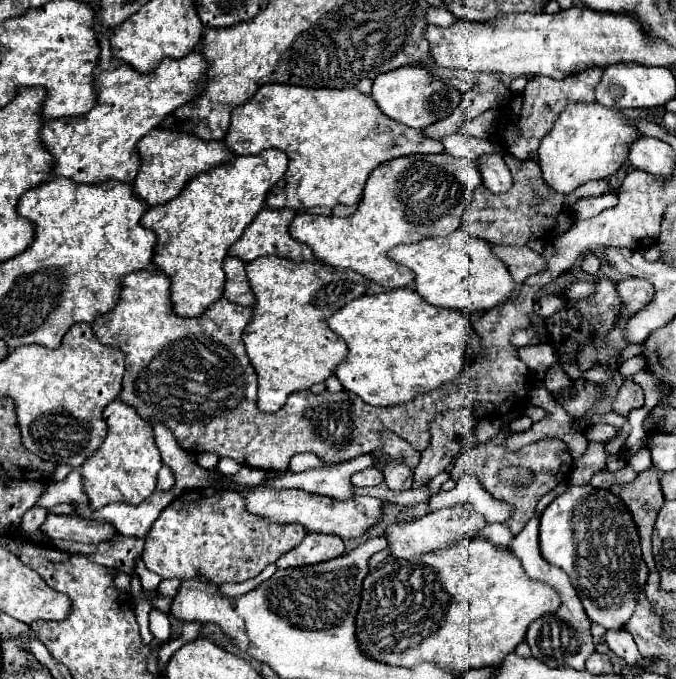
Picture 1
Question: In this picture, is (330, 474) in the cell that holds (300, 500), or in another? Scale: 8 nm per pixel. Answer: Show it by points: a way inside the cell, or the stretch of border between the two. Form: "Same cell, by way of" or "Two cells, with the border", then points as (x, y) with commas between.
Two cells, with the border (261, 486), (280, 491), (302, 489), (302, 491), (307, 491), (308, 493), (343, 500), (353, 496)

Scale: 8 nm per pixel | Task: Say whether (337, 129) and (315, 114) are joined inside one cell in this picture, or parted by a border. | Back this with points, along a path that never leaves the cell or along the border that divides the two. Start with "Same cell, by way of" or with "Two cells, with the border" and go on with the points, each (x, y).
Same cell, by way of (326, 123)

